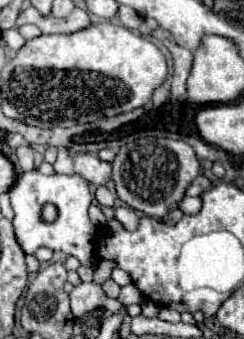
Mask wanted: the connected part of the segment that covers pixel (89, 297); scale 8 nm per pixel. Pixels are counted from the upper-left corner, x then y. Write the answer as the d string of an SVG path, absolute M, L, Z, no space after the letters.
M82 282L80 286L76 286L72 292L70 292L70 308L72 308L72 314L74 316L80 316L88 310L94 310L96 306L104 306L108 308L110 312L118 312L122 308L122 304L118 300L112 300L104 294L102 286L96 284L96 282Z

